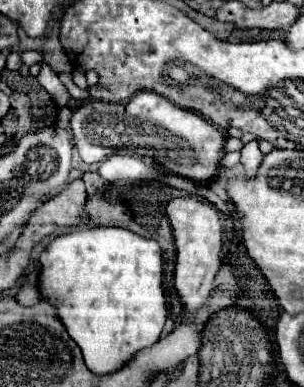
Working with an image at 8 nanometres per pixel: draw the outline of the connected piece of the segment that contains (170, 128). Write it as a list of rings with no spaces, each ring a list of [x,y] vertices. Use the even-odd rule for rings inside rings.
[[[137,92],[127,104],[87,100],[73,112],[71,128],[75,146],[87,164],[101,162],[113,154],[139,154],[155,158],[159,166],[173,174],[193,182],[209,182],[223,156],[223,130],[155,92]]]

